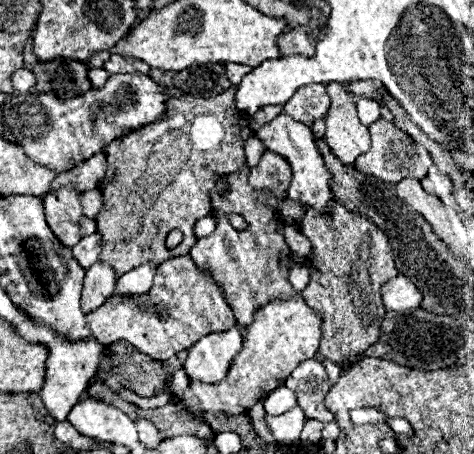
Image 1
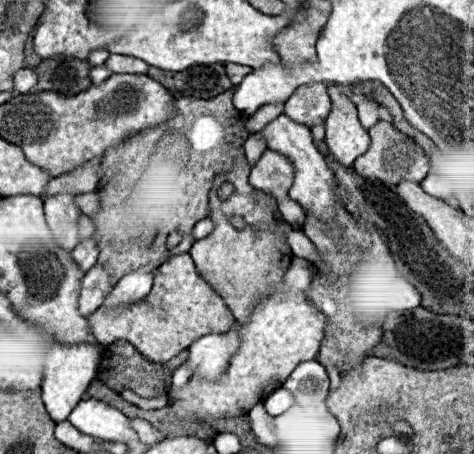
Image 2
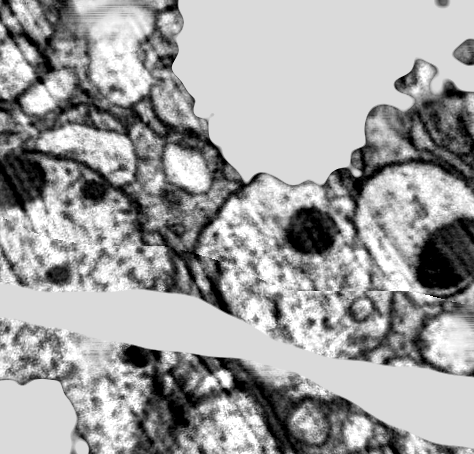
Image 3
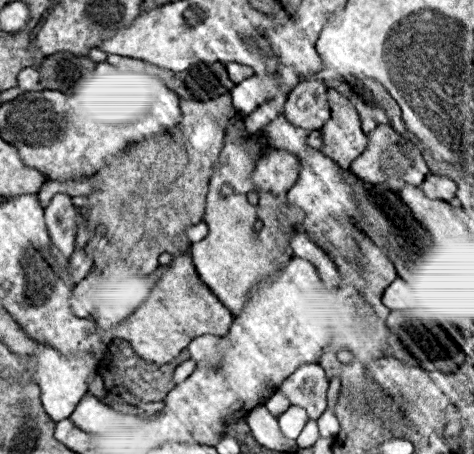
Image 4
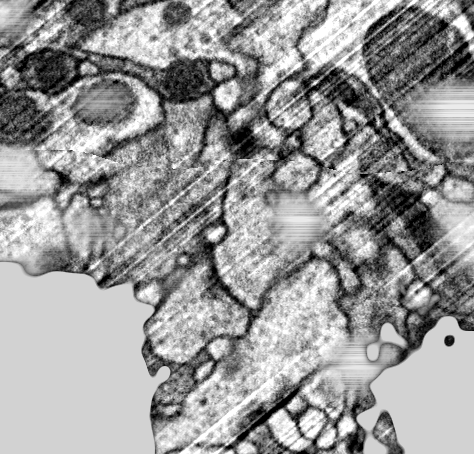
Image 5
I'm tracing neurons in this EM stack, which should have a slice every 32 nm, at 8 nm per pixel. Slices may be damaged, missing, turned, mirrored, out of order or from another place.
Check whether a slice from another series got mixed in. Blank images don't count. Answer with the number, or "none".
3

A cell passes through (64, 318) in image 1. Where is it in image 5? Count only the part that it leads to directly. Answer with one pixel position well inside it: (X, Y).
(25, 248)

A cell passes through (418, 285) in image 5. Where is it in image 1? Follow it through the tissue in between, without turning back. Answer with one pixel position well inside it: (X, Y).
(399, 295)

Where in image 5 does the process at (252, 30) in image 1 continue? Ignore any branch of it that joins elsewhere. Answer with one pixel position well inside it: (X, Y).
(186, 27)

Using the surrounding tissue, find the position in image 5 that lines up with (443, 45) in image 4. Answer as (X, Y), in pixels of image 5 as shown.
(424, 44)

